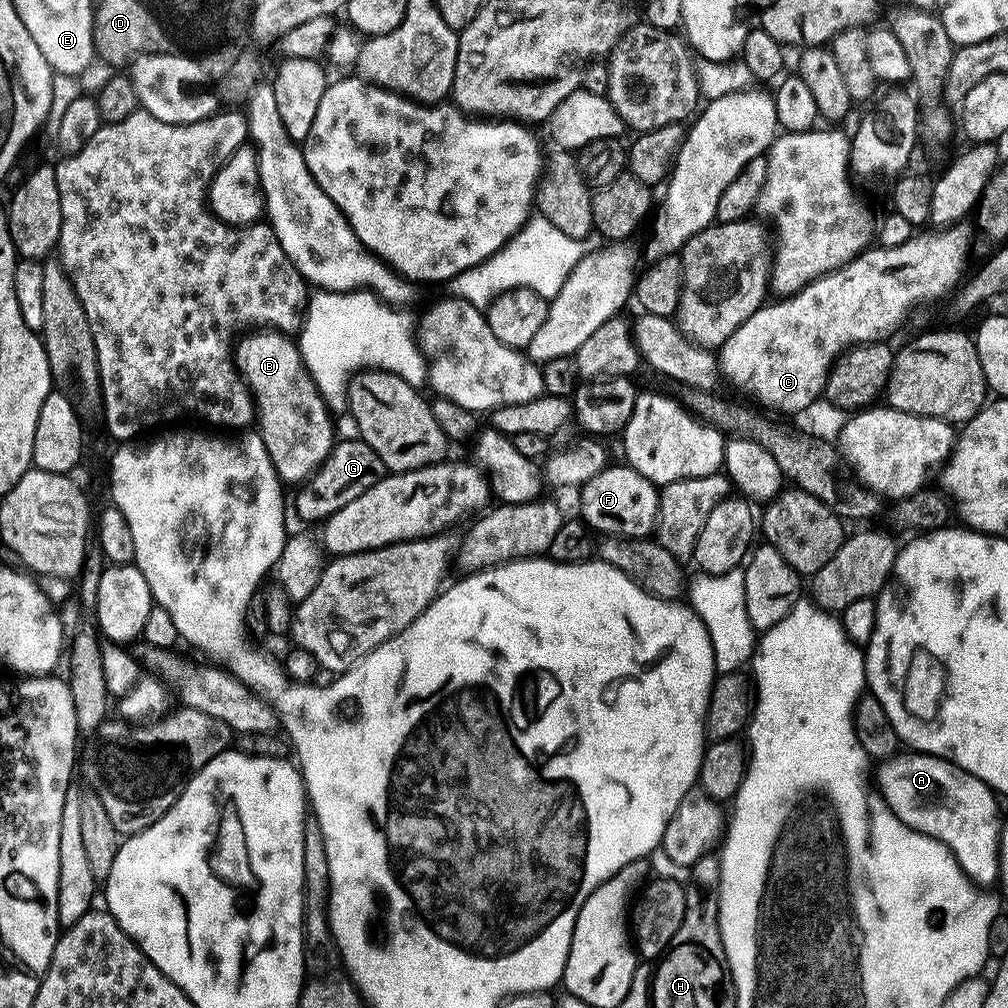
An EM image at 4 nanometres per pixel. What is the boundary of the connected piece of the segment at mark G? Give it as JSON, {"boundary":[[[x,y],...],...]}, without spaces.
{"boundary":[[[359,438],[337,439],[332,445],[331,454],[321,462],[319,468],[299,489],[301,492],[296,496],[297,518],[305,520],[308,524],[314,523],[315,520],[327,521],[333,513],[342,510],[346,502],[354,502],[358,494],[366,494],[366,490],[370,490],[370,486],[379,482],[385,472],[386,467],[380,460],[380,455],[366,441]]]}

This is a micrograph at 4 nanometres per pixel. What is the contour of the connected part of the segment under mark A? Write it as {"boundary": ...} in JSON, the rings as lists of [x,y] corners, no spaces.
{"boundary":[[[904,750],[887,757],[886,764],[888,769],[880,776],[878,792],[888,809],[908,828],[945,844],[973,881],[982,886],[988,886],[991,880],[993,883],[998,876],[1002,827],[1000,812],[996,809],[997,793],[974,778],[974,774],[927,752]]]}

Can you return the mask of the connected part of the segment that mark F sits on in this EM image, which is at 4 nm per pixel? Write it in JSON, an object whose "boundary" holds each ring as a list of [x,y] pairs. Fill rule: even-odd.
{"boundary":[[[619,463],[613,468],[601,467],[582,485],[579,515],[589,529],[597,528],[609,537],[647,537],[655,527],[656,510],[660,505],[657,485],[629,468],[627,463]]]}

